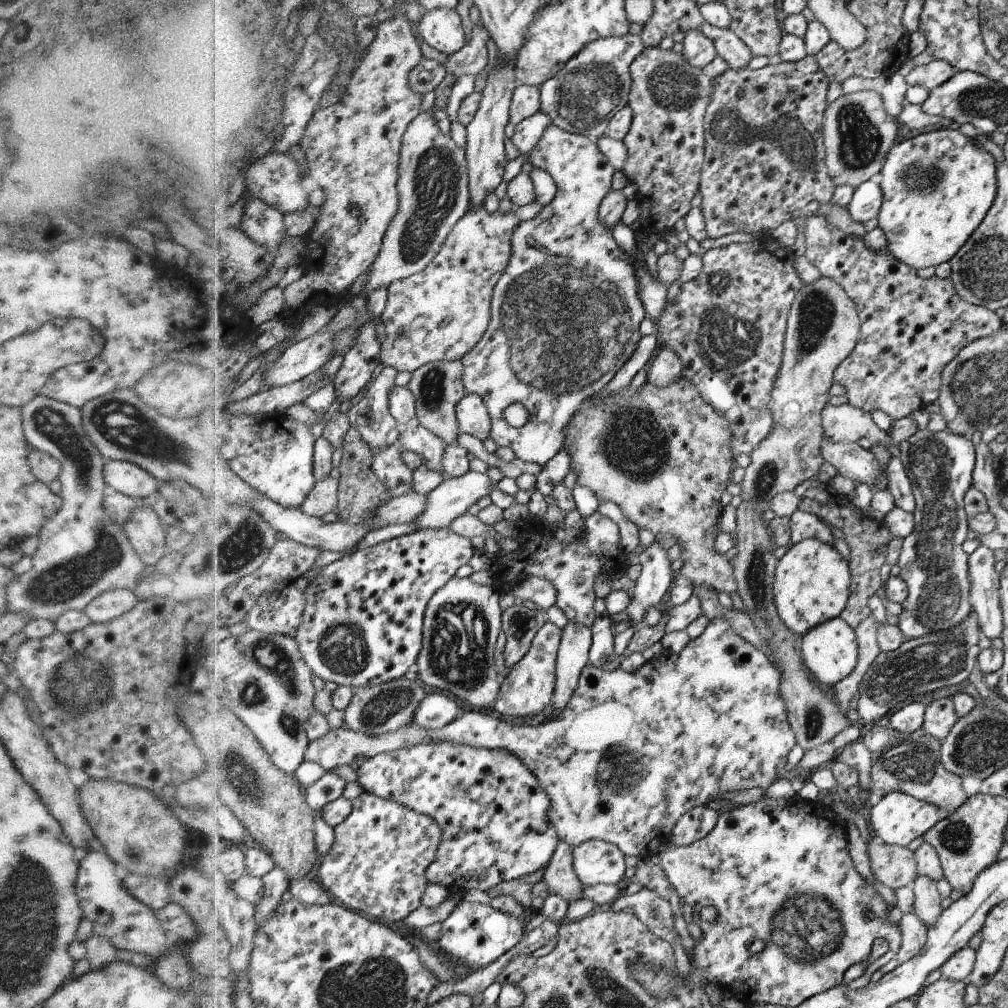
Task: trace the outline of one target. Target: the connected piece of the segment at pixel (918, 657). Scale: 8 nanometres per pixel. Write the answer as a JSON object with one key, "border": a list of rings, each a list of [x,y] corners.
{"border":[[[976,616],[966,618],[953,629],[942,630],[910,639],[892,652],[880,652],[866,672],[862,688],[858,688],[856,710],[862,723],[874,722],[882,718],[888,708],[896,708],[904,698],[912,698],[916,694],[926,694],[936,688],[960,684],[968,678],[974,668],[978,648],[978,632],[980,624]]]}

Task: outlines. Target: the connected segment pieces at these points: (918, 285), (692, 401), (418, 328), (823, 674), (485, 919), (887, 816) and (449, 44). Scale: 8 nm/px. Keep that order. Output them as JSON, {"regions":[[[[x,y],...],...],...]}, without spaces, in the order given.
{"regions":[[[[823,215],[805,219],[805,256],[818,268],[822,277],[834,279],[838,286],[845,289],[846,294],[857,303],[862,322],[860,340],[850,356],[837,368],[834,382],[847,390],[848,404],[864,412],[882,410],[893,419],[907,417],[938,400],[944,368],[966,345],[997,333],[1004,322],[996,316],[995,311],[966,302],[957,293],[956,284],[950,277],[934,275],[928,279],[921,278],[914,267],[906,266],[905,262],[900,262],[890,253],[872,252],[863,239],[838,230],[826,219]]],[[[681,377],[668,386],[646,382],[637,391],[629,387],[616,394],[597,393],[584,402],[565,433],[565,449],[572,458],[570,470],[577,475],[577,486],[588,487],[599,503],[614,502],[639,530],[648,530],[655,537],[676,538],[682,546],[683,566],[677,571],[679,580],[686,580],[694,589],[704,584],[718,593],[736,592],[736,575],[732,574],[734,570],[728,558],[712,550],[722,510],[720,498],[732,472],[732,427],[729,419],[701,398],[700,391],[690,380]]],[[[484,206],[469,209],[458,221],[432,265],[410,278],[393,282],[389,288],[388,306],[382,316],[387,327],[387,339],[383,343],[383,363],[386,367],[394,366],[399,372],[408,370],[415,373],[433,362],[461,360],[481,341],[492,320],[490,307],[494,286],[504,269],[508,268],[514,230],[520,224],[514,209],[508,214],[500,210],[488,214]]],[[[840,616],[824,622],[824,624],[817,626],[816,629],[809,630],[802,637],[800,648],[805,666],[809,668],[809,672],[812,672],[816,680],[822,682],[822,684],[828,684],[832,688],[857,668],[858,653],[860,652],[857,633]]],[[[465,899],[459,901],[454,914],[443,924],[444,930],[441,940],[437,943],[438,947],[471,972],[485,968],[504,952],[514,948],[520,942],[527,926],[523,918],[514,918],[514,915],[495,909],[490,904],[474,903]]],[[[893,791],[888,793],[871,810],[870,824],[874,829],[877,839],[889,845],[906,847],[914,838],[928,833],[937,822],[940,822],[946,814],[940,807],[914,798],[914,795]]],[[[456,9],[424,11],[418,31],[427,44],[447,55],[456,54],[466,44],[464,26]]]]}

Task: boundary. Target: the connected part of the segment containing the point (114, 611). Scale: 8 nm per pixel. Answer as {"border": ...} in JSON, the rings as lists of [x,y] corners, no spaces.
{"border":[[[112,589],[90,600],[83,612],[92,623],[103,623],[128,612],[138,601],[132,590]]]}

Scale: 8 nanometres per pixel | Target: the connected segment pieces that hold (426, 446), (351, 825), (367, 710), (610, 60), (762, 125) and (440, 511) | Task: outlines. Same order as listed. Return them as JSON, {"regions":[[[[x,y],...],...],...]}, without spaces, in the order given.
{"regions":[[[[415,422],[403,429],[400,445],[407,450],[424,455],[432,470],[446,472],[444,458],[449,444],[424,425]]],[[[368,791],[354,804],[352,816],[335,828],[334,852],[321,860],[315,877],[343,905],[394,926],[423,905],[431,883],[427,874],[444,842],[444,832],[432,816]]],[[[402,677],[398,680],[373,687],[360,687],[355,691],[352,704],[343,712],[345,721],[352,730],[380,736],[414,726],[418,710],[426,700],[426,687],[420,680]]],[[[624,34],[624,36],[610,36],[598,38],[580,50],[573,56],[566,65],[554,74],[549,81],[542,82],[540,89],[540,112],[548,114],[550,120],[556,126],[562,127],[569,133],[586,135],[586,138],[593,139],[596,143],[598,138],[608,134],[609,120],[620,109],[629,104],[630,89],[633,84],[633,77],[630,74],[630,65],[640,56],[645,49],[641,35]]],[[[807,54],[802,60],[796,62],[777,61],[777,64],[775,64],[773,61],[756,70],[747,68],[732,70],[732,68],[728,68],[720,75],[713,73],[713,77],[715,88],[712,100],[706,106],[706,114],[704,114],[705,158],[702,166],[704,172],[702,173],[700,189],[700,196],[702,196],[701,211],[704,217],[707,238],[720,238],[720,236],[726,236],[726,234],[737,233],[738,230],[742,230],[742,228],[746,228],[750,224],[754,228],[762,230],[762,234],[766,234],[766,230],[778,228],[786,220],[796,221],[805,214],[810,207],[810,202],[814,202],[814,200],[818,200],[819,205],[831,202],[837,186],[834,184],[833,178],[830,178],[825,161],[824,144],[822,144],[824,142],[824,110],[828,106],[828,80],[826,80],[826,73],[821,69],[817,59]]],[[[468,471],[464,476],[447,479],[429,494],[428,504],[412,524],[416,531],[452,528],[468,508],[495,488],[488,473]]]]}

